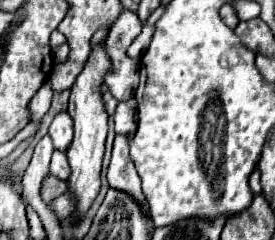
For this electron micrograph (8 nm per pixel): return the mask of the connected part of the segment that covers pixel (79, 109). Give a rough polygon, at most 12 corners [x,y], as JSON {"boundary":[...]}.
{"boundary":[[99,42],[71,86],[75,138],[67,160],[75,214],[101,188],[111,60]]}

